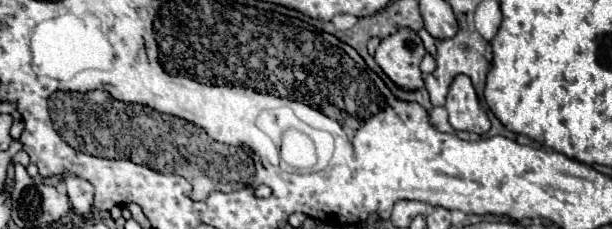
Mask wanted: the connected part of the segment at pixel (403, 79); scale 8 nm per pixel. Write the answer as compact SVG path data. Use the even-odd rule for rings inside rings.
M400 28L380 42L374 58L394 84L402 88L422 88L420 62L424 54L426 50L420 36L410 28Z

